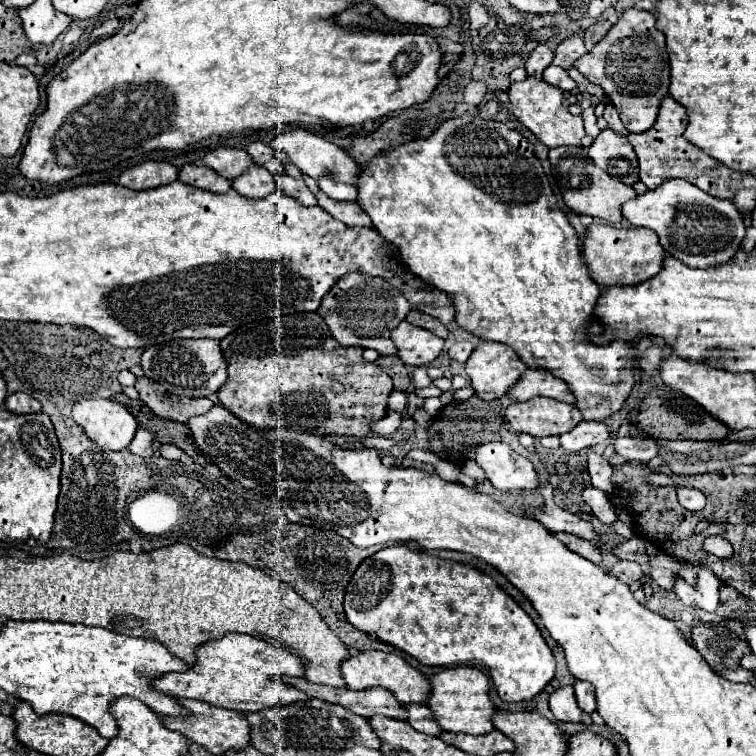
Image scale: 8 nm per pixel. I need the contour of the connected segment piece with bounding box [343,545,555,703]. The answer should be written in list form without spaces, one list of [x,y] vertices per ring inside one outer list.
[[[393,545],[393,547],[385,547],[381,551],[377,551],[375,555],[367,557],[361,567],[353,573],[347,589],[345,589],[345,617],[347,621],[357,627],[359,631],[363,633],[369,633],[369,635],[377,635],[383,643],[389,643],[401,651],[405,651],[407,655],[415,657],[419,663],[423,665],[441,665],[441,667],[447,667],[447,665],[475,665],[477,669],[483,669],[491,679],[493,679],[493,685],[497,689],[497,695],[503,699],[503,701],[509,701],[509,703],[519,703],[519,701],[531,701],[537,693],[541,693],[549,681],[553,679],[555,675],[555,657],[551,653],[551,649],[547,647],[541,631],[537,629],[537,625],[533,623],[533,619],[485,573],[477,571],[475,567],[471,565],[465,565],[465,563],[457,563],[449,569],[445,567],[445,561],[443,559],[437,559],[437,557],[431,557],[427,555],[425,551],[411,551],[409,547],[405,545]]]

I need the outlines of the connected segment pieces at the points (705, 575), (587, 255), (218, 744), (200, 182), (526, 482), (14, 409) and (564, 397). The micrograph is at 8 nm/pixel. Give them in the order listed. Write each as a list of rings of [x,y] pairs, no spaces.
[[[699,569],[695,585],[689,585],[681,577],[677,577],[675,595],[687,607],[697,607],[697,609],[715,613],[715,609],[719,607],[719,587],[721,587],[721,583],[711,571]]]
[[[591,223],[587,227],[581,253],[591,279],[595,279],[599,287],[631,285],[651,279],[653,275],[659,273],[665,259],[665,251],[663,247],[659,247],[659,239],[655,239],[655,233],[647,229],[617,229],[599,223]]]
[[[179,699],[179,703],[183,703],[183,707],[187,707],[191,711],[189,717],[161,717],[163,723],[171,729],[171,731],[179,731],[181,735],[185,735],[189,741],[205,747],[207,751],[215,753],[215,755],[223,755],[225,751],[233,749],[233,751],[241,751],[245,749],[251,741],[249,731],[251,725],[245,717],[245,713],[241,711],[233,711],[233,709],[221,709],[221,707],[213,707],[209,703],[203,701],[193,701],[193,699]]]
[[[183,165],[183,169],[179,171],[179,181],[213,193],[225,193],[227,189],[231,189],[229,179],[223,179],[221,175],[203,165]]]
[[[503,441],[479,445],[475,461],[485,471],[491,485],[501,491],[531,491],[541,485],[533,463],[517,455]]]
[[[13,393],[7,397],[5,407],[11,413],[17,415],[27,415],[27,413],[41,413],[41,403],[37,399],[33,399],[31,395],[23,395],[23,393]]]
[[[527,369],[519,383],[509,391],[509,397],[515,401],[529,401],[533,397],[549,397],[569,405],[575,405],[575,395],[563,383],[563,379],[551,375],[543,369]]]

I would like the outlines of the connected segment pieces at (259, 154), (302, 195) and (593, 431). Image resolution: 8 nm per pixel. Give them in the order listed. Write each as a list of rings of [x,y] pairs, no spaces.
[[[255,141],[255,143],[249,143],[249,145],[247,145],[247,153],[251,155],[251,159],[253,159],[257,165],[265,165],[265,163],[273,157],[273,147],[271,147],[269,143]]]
[[[283,173],[275,181],[277,181],[277,185],[279,185],[279,189],[283,193],[287,193],[293,199],[297,199],[301,205],[305,205],[305,207],[315,205],[315,195],[307,189],[307,185],[303,183],[303,179],[293,179],[287,173]]]
[[[581,421],[569,433],[561,435],[561,447],[565,451],[577,453],[577,451],[581,451],[585,447],[591,447],[591,445],[597,445],[597,443],[605,443],[607,439],[609,439],[609,429],[607,429],[605,423]]]

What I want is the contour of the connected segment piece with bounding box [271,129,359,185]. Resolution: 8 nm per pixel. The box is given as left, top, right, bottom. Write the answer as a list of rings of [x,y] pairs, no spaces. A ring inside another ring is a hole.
[[[295,129],[295,131],[287,131],[279,137],[273,139],[271,143],[275,149],[283,151],[299,169],[301,173],[313,177],[313,179],[321,179],[321,177],[331,177],[335,181],[343,181],[343,183],[351,183],[357,185],[359,181],[359,165],[351,159],[351,155],[347,155],[341,147],[305,131],[305,129]]]

